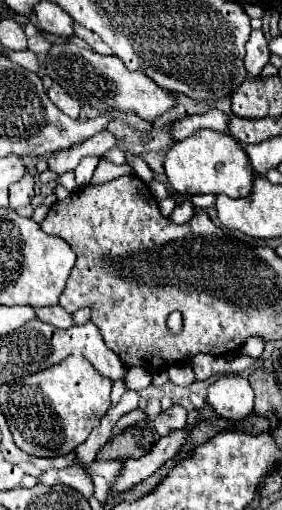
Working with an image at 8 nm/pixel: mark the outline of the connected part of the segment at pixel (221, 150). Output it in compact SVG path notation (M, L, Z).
M199 129L191 137L177 141L165 155L165 173L179 195L229 195L233 199L247 197L253 187L255 169L243 147L227 133Z

